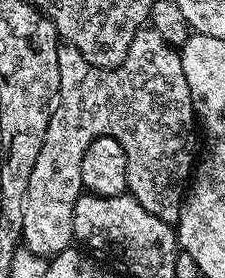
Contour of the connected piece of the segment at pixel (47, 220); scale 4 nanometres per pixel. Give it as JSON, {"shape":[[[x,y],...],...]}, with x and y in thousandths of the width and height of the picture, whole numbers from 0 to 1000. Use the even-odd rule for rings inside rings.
{"shape":[[[676,101],[618,108],[560,216],[489,252],[400,237],[316,165],[267,162],[262,363],[227,403],[218,460],[182,518],[182,561],[164,561],[164,590],[147,590],[147,633],[129,633],[129,691],[111,719],[98,881],[142,914],[209,935],[302,896],[320,874],[333,723],[360,694],[360,576],[378,561],[378,532],[396,532],[396,518],[413,518],[413,504],[449,489],[502,489],[538,518],[538,532],[556,536],[560,647],[582,705],[702,788],[764,806],[791,795],[876,568],[876,414],[796,198],[800,191]]]}

